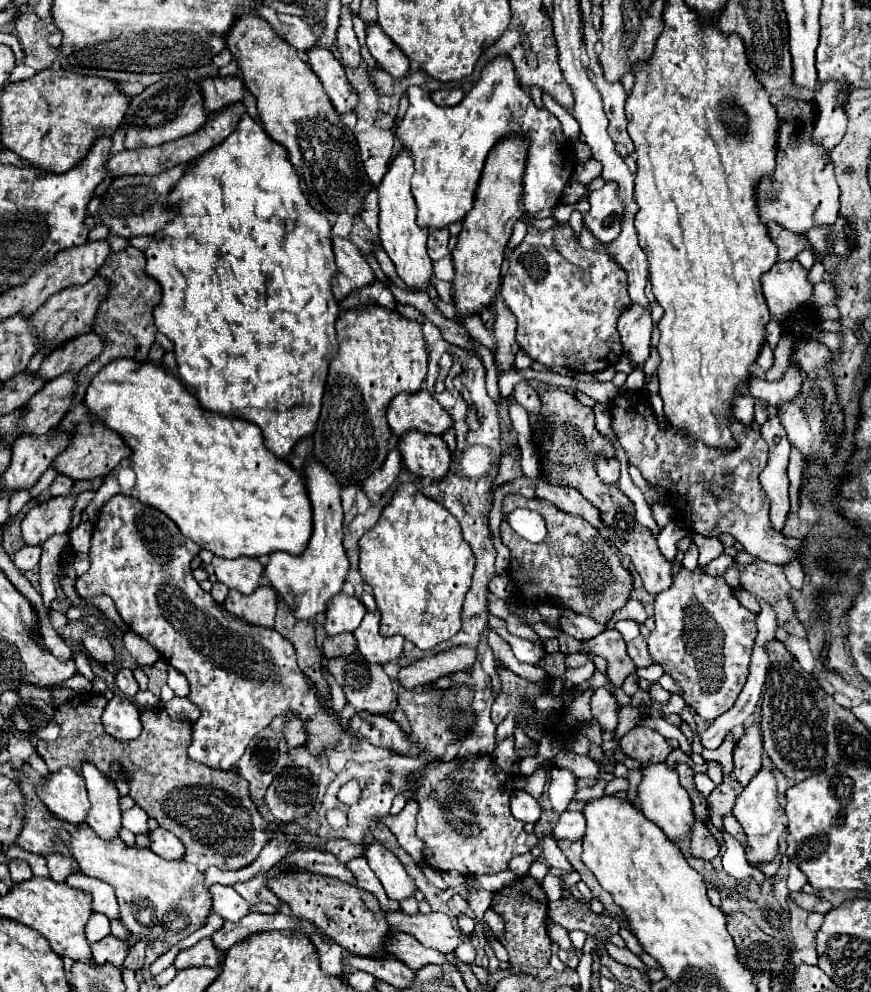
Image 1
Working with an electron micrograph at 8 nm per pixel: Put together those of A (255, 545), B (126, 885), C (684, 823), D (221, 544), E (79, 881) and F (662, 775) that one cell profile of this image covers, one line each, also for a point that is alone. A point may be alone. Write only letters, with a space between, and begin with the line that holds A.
A D
B
C F
E

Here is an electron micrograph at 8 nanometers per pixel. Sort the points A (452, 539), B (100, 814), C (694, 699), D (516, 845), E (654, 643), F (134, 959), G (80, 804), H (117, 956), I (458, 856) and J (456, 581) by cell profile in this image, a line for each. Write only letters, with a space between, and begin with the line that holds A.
A J
B
C E
D I
F
G
H

